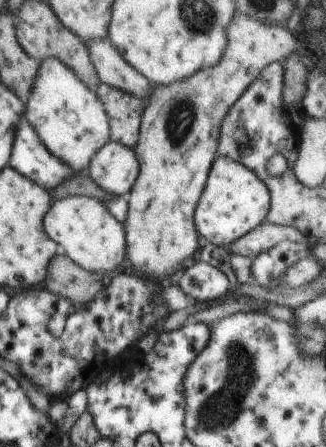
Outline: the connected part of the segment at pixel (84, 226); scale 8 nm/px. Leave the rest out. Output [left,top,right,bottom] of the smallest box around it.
[42,195,125,273]

